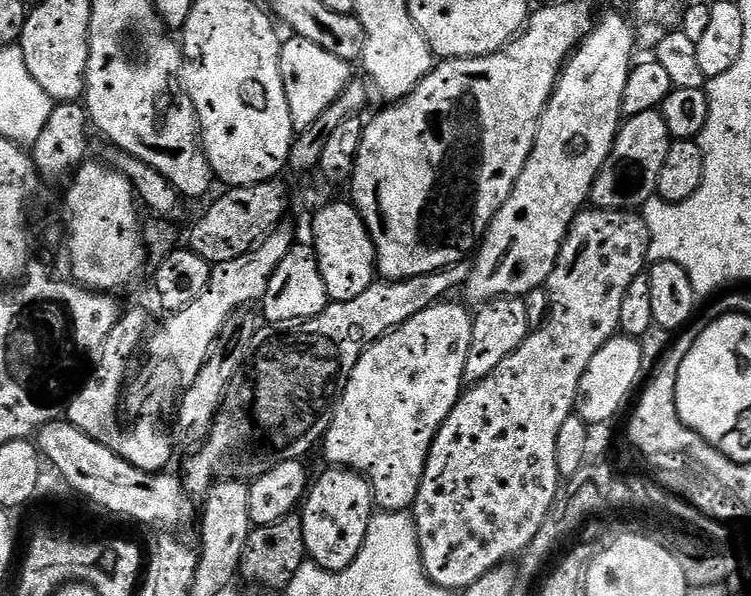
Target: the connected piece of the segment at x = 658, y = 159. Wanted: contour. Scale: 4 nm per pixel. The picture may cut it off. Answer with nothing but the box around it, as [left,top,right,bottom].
[591,110,672,212]

